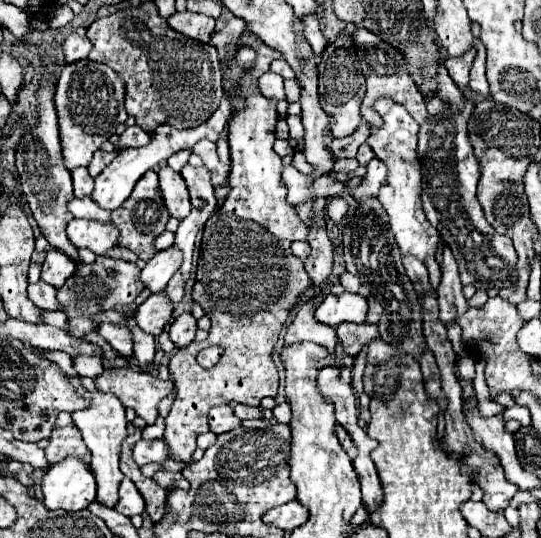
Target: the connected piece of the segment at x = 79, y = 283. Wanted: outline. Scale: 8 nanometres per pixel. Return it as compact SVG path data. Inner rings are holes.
M97 257L95 263L81 265L79 271L57 293L59 303L67 303L67 309L65 309L65 313L69 317L67 333L81 339L95 327L91 321L91 317L95 313L105 311L105 309L131 305L137 299L137 295L143 291L143 283L139 281L139 273L141 273L141 269L135 263L109 259L109 257Z

